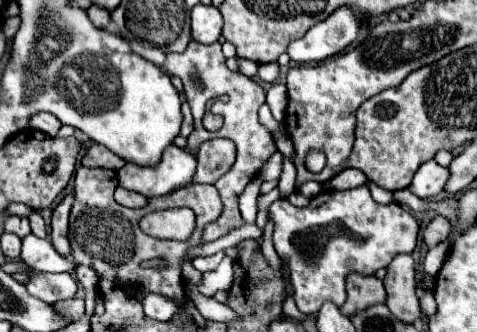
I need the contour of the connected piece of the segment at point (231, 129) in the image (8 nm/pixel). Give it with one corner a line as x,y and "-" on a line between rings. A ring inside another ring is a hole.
192,40
184,53
168,53
166,55
166,63
164,67
178,75
184,83
184,95
192,107
192,115
194,115
194,131
192,135
188,137
188,151
190,153
196,153
198,151
198,145
204,141
204,139
214,139
214,137
226,137
230,141
234,141
236,145
236,151
238,151
238,157
236,157
236,163
234,167
230,169
230,175
224,175
222,179
216,181
216,189
220,191
220,197
222,197
222,203
224,203
224,211
222,215
218,217
216,223
210,223
204,231
204,241
216,241
220,237
224,237
226,233
230,233
232,229
240,227
244,221
242,221
242,215
240,215
240,209
238,209
238,195
244,191
244,187
256,179
256,175
260,175
262,167
268,163
270,155
276,151
276,143
274,143
274,137
260,125
258,121
258,109
260,105
264,103
264,89
260,83
256,83
254,79
248,79
240,73
234,73
226,67
226,57
222,52
222,45
216,41
210,45
198,45
-
220,95
228,95
230,101
226,103
226,115
224,115
224,125
220,131
206,131
202,127
202,117
204,117
204,107
210,99
214,97
220,97

